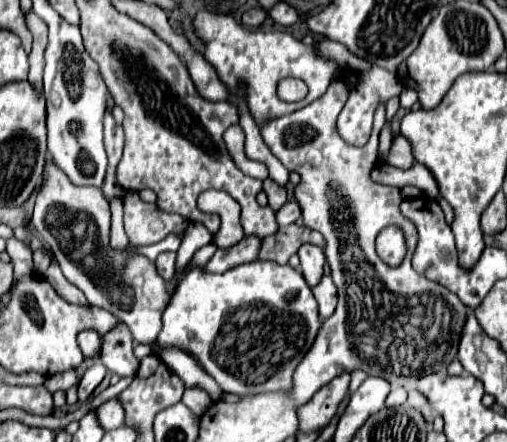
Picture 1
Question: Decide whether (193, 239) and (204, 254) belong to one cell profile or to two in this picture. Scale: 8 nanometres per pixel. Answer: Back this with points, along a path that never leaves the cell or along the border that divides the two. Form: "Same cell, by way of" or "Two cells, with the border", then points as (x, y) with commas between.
Two cells, with the border (185, 271), (186, 266), (191, 262), (191, 259), (193, 259), (194, 254), (200, 248), (206, 246), (206, 244), (211, 244), (212, 242)

